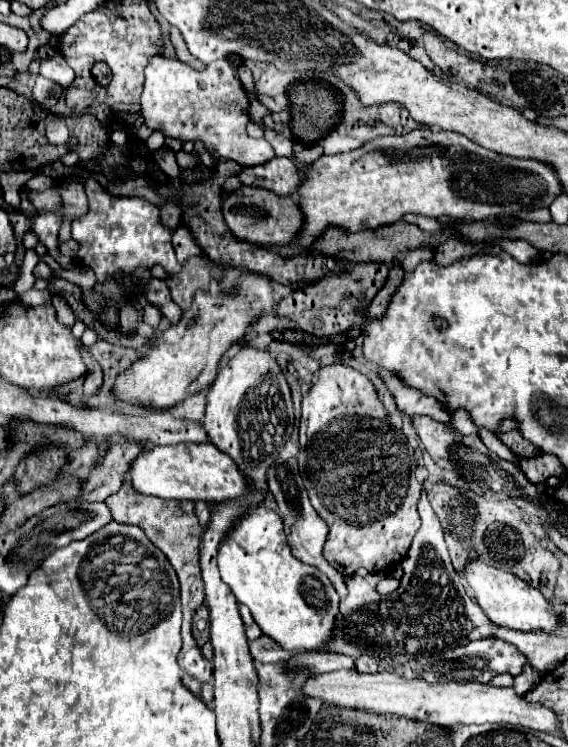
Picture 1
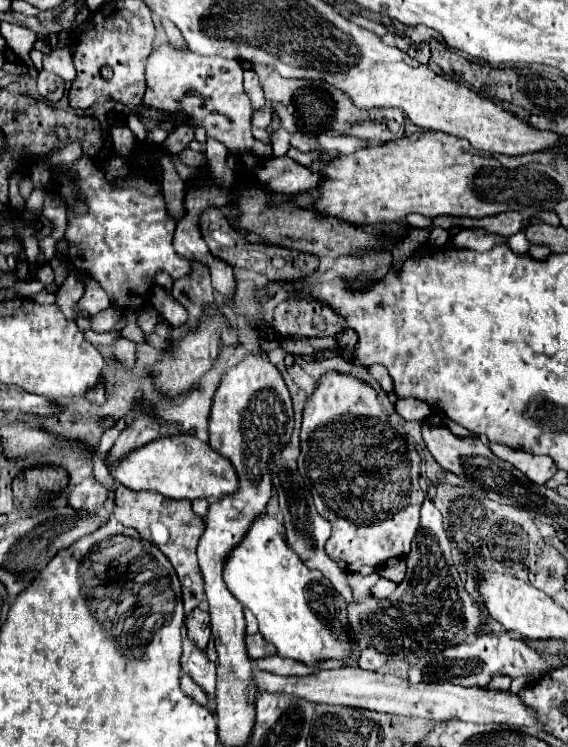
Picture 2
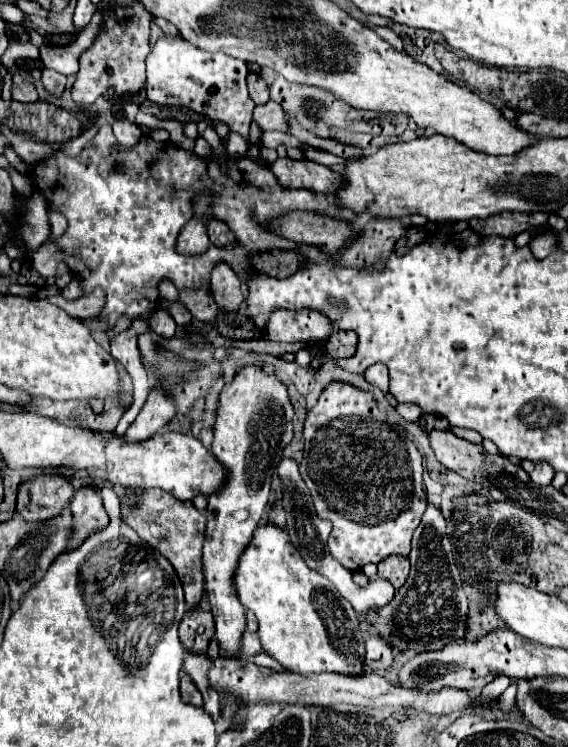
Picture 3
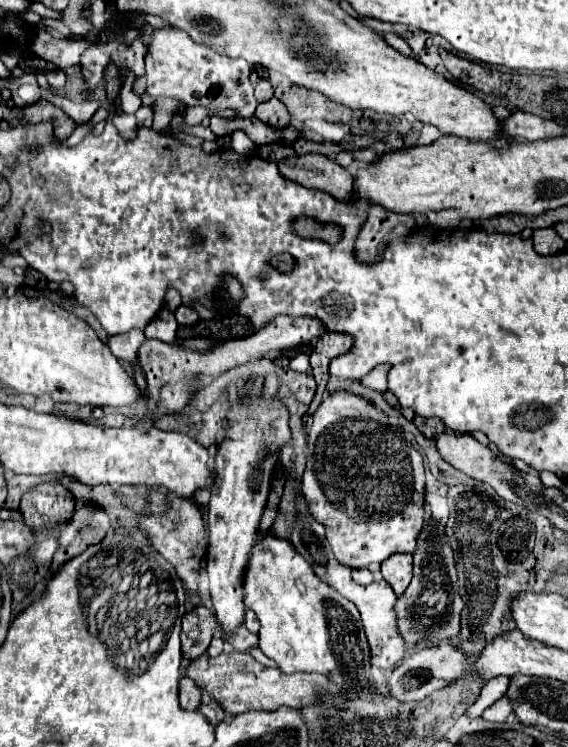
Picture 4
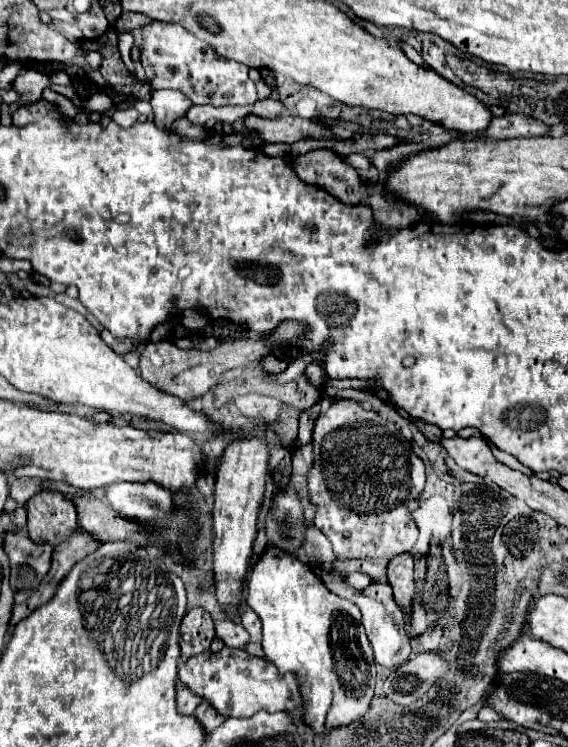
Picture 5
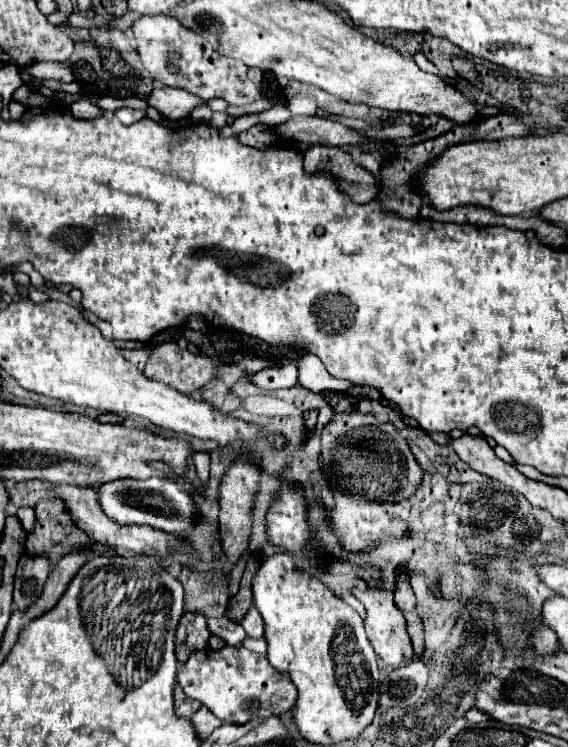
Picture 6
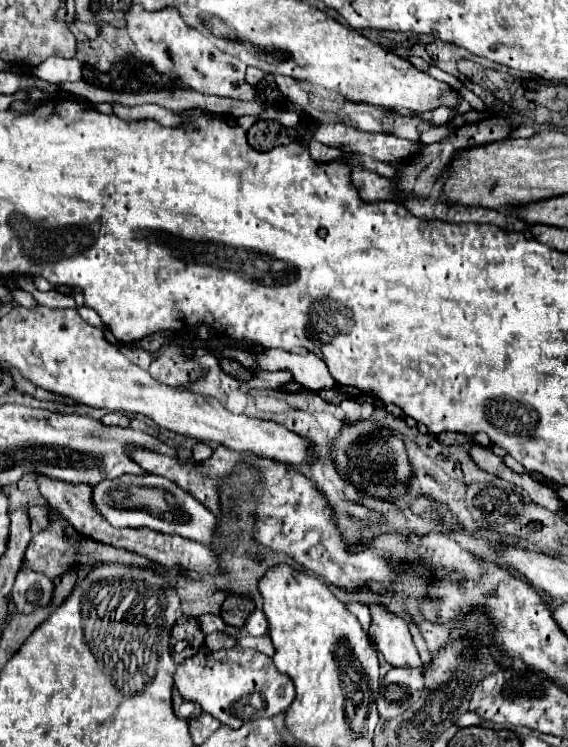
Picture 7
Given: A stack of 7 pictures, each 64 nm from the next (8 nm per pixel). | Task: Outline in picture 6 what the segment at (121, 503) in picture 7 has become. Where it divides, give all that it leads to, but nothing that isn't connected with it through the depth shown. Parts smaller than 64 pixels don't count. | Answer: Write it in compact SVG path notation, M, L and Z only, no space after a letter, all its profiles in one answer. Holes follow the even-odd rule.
M160 478L114 480L100 486L102 510L120 524L148 524L164 532L188 532L194 528L194 502L180 484Z

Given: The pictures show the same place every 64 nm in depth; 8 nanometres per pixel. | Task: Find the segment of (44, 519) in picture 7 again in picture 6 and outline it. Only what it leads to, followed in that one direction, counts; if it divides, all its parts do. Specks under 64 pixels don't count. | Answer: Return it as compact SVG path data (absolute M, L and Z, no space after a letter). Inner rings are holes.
M20 508L16 512L16 516L18 516L24 532L28 532L28 528L32 528L32 524L34 524L34 512L32 512L32 508Z

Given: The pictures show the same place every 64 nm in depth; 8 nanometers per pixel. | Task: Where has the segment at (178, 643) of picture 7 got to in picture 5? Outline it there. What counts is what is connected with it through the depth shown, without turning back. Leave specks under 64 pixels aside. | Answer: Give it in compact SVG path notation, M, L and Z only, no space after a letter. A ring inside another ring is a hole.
M192 608L182 618L180 626L180 648L182 648L182 660L188 660L190 656L196 656L210 648L210 642L214 640L214 622L210 612L204 608Z

